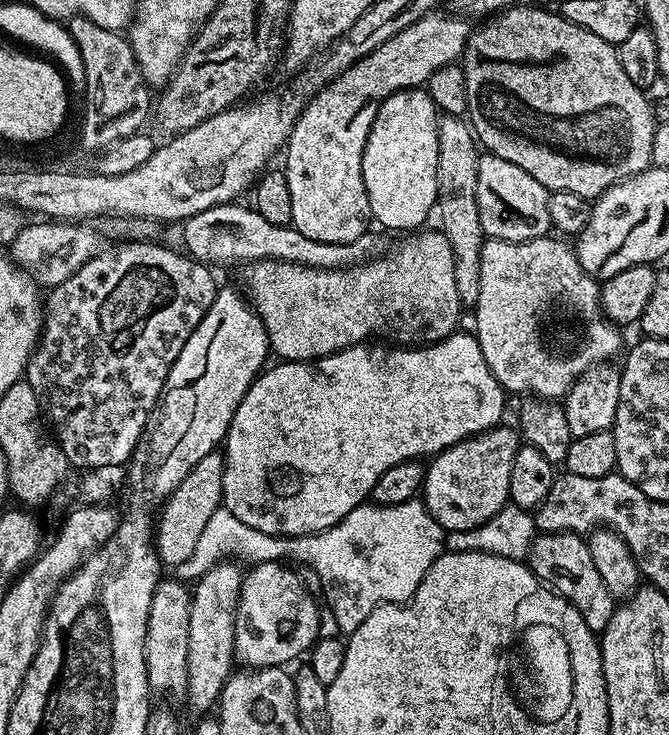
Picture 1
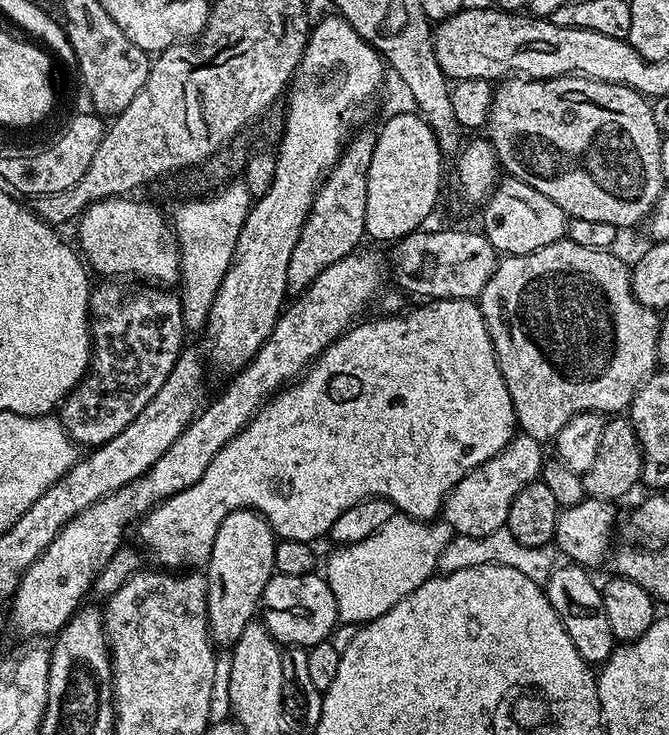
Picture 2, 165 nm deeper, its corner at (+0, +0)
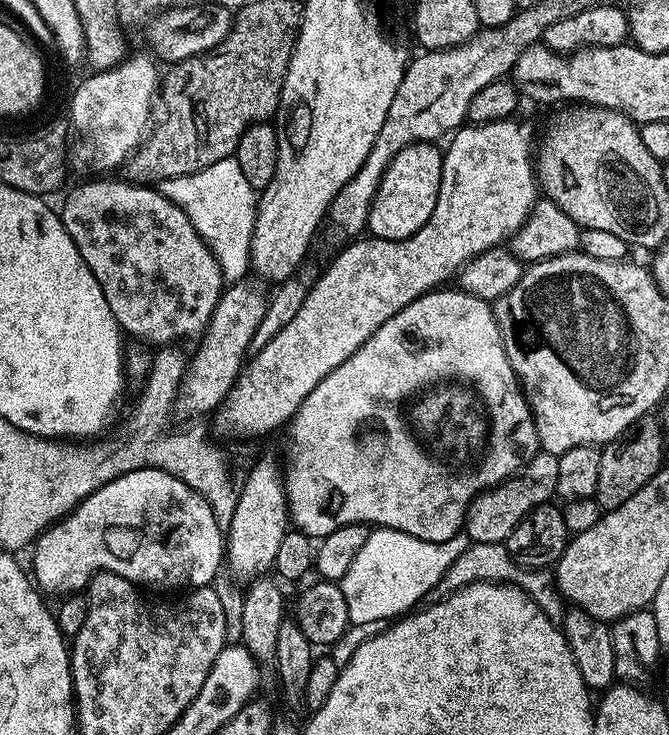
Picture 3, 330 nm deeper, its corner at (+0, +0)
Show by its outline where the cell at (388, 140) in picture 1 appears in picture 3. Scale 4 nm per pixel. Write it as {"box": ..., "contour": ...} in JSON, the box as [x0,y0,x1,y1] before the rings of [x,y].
{"box":[367,142,444,240],"contour":[[[432,142],[411,144],[398,154],[394,154],[388,168],[382,174],[382,182],[372,199],[370,214],[368,215],[367,231],[378,240],[408,240],[425,222],[434,214],[434,202],[438,202],[438,190],[442,182],[442,166],[444,165],[444,152],[436,149]]]}

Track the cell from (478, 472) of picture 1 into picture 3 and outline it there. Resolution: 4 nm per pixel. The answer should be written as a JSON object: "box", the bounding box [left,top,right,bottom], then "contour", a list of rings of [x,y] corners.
{"box":[463,451,560,544],"contour":[[[537,451],[528,461],[523,474],[517,474],[474,497],[472,505],[468,507],[468,517],[464,519],[463,527],[469,541],[473,544],[504,544],[518,522],[526,518],[526,514],[530,514],[533,508],[549,503],[556,496],[559,461],[560,457],[554,454]]]}

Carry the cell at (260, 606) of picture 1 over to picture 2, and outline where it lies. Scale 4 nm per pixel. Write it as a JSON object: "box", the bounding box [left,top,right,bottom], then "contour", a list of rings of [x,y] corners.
{"box":[260,571,338,649],"contour":[[[315,571],[306,574],[273,575],[272,581],[260,599],[262,623],[277,644],[309,649],[312,645],[329,639],[332,627],[338,624],[334,594],[327,579]]]}

